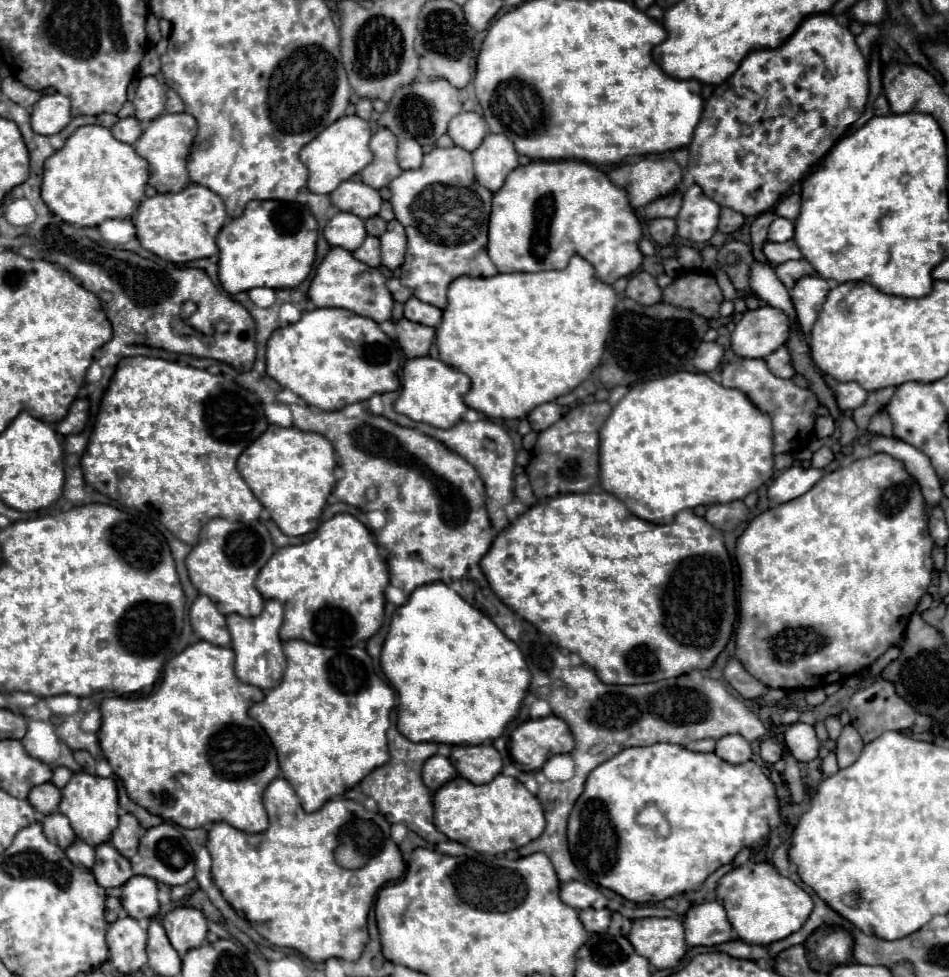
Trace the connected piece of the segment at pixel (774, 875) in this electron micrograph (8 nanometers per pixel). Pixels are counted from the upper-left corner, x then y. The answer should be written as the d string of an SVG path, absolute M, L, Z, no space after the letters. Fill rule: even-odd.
M748 862L746 868L736 868L728 872L722 878L716 894L718 900L722 900L728 912L728 920L732 922L738 938L748 944L760 946L770 946L772 942L784 940L786 936L798 932L814 908L814 902L808 892L796 886L790 878L782 876L768 862ZM728 890L736 894L736 902L732 902L728 894L724 894Z

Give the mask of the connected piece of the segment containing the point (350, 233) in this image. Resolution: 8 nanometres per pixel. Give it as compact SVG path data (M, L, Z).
M338 212L324 228L324 238L330 246L340 246L354 252L366 238L364 220L350 212Z

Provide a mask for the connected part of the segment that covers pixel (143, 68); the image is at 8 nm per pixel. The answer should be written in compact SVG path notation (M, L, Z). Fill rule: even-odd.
M150 48L150 50L146 52L146 56L144 56L144 60L140 62L138 74L140 74L140 76L154 76L154 74L158 74L158 70L160 70L160 58L158 58L156 50Z

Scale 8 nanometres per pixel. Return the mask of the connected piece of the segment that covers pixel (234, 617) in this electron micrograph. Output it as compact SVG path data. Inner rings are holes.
M268 600L264 606L264 612L256 618L244 618L240 614L228 614L228 630L232 636L232 648L236 652L236 676L252 686L258 686L262 690L270 690L280 684L282 674L286 670L286 658L282 652L282 640L278 636L278 630L282 626L284 610L282 604L276 600Z

